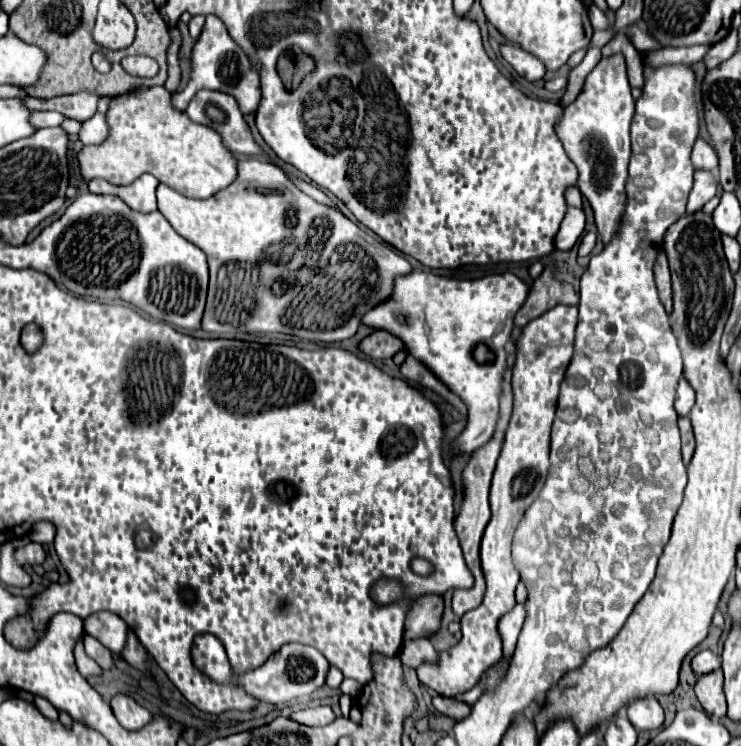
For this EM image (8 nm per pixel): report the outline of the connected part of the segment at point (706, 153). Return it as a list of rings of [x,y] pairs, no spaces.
[[[696,140],[692,148],[692,164],[694,168],[706,168],[706,170],[716,170],[718,168],[718,158],[710,142],[706,140]]]

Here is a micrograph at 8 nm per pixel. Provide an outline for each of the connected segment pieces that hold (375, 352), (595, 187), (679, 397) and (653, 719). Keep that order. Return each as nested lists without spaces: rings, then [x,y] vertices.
[[[374,330],[370,336],[362,340],[360,348],[370,358],[392,358],[398,350],[404,348],[404,344],[394,334],[388,334],[384,330]]]
[[[622,54],[602,58],[598,66],[586,76],[586,84],[578,98],[564,108],[556,126],[568,158],[578,166],[578,188],[590,202],[594,220],[602,242],[610,242],[618,230],[624,212],[624,184],[630,160],[630,120],[634,116],[634,98],[626,78],[626,64]]]
[[[682,378],[680,384],[678,384],[678,390],[676,390],[676,402],[674,402],[676,412],[678,412],[680,416],[688,414],[688,412],[692,410],[692,406],[694,406],[694,400],[696,400],[696,394],[694,394],[692,386],[688,384],[688,380]]]
[[[644,696],[630,704],[628,718],[636,730],[658,730],[664,722],[664,710],[654,696]]]

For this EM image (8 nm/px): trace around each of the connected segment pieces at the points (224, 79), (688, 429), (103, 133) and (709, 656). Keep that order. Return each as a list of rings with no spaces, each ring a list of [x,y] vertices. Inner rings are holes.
[[[214,14],[206,16],[206,24],[204,30],[192,50],[192,76],[188,86],[182,92],[172,94],[172,106],[180,112],[186,110],[188,102],[192,100],[192,96],[202,90],[202,88],[210,88],[210,90],[222,90],[232,94],[238,104],[240,110],[244,114],[254,112],[260,106],[260,74],[256,64],[252,64],[252,60],[244,54],[244,50],[240,50],[240,46],[236,46],[236,42],[232,42],[232,36],[228,34],[228,28],[224,26],[224,22],[220,18],[216,18]]]
[[[684,416],[678,420],[680,432],[682,432],[682,456],[684,456],[684,464],[690,462],[692,454],[694,454],[694,434],[692,434],[692,426],[690,426],[690,418]]]
[[[98,112],[94,114],[90,120],[86,120],[82,124],[82,130],[80,130],[80,140],[84,144],[102,144],[110,134],[110,126],[106,122],[106,114]]]
[[[702,650],[698,656],[694,656],[692,668],[694,668],[694,672],[696,672],[698,676],[708,674],[708,672],[720,668],[720,658],[718,658],[716,654],[712,654],[712,650]]]

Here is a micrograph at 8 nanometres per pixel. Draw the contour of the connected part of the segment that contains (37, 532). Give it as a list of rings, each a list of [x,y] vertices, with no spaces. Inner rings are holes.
[[[38,522],[32,532],[30,532],[30,540],[38,542],[38,544],[52,544],[54,540],[54,526],[50,522]]]

